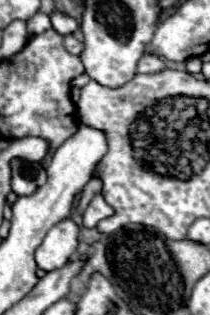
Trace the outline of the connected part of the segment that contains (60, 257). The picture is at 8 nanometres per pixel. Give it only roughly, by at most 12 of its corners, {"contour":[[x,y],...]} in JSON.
{"contour":[[54,224],[36,250],[38,268],[62,268],[76,252],[80,228]]}

